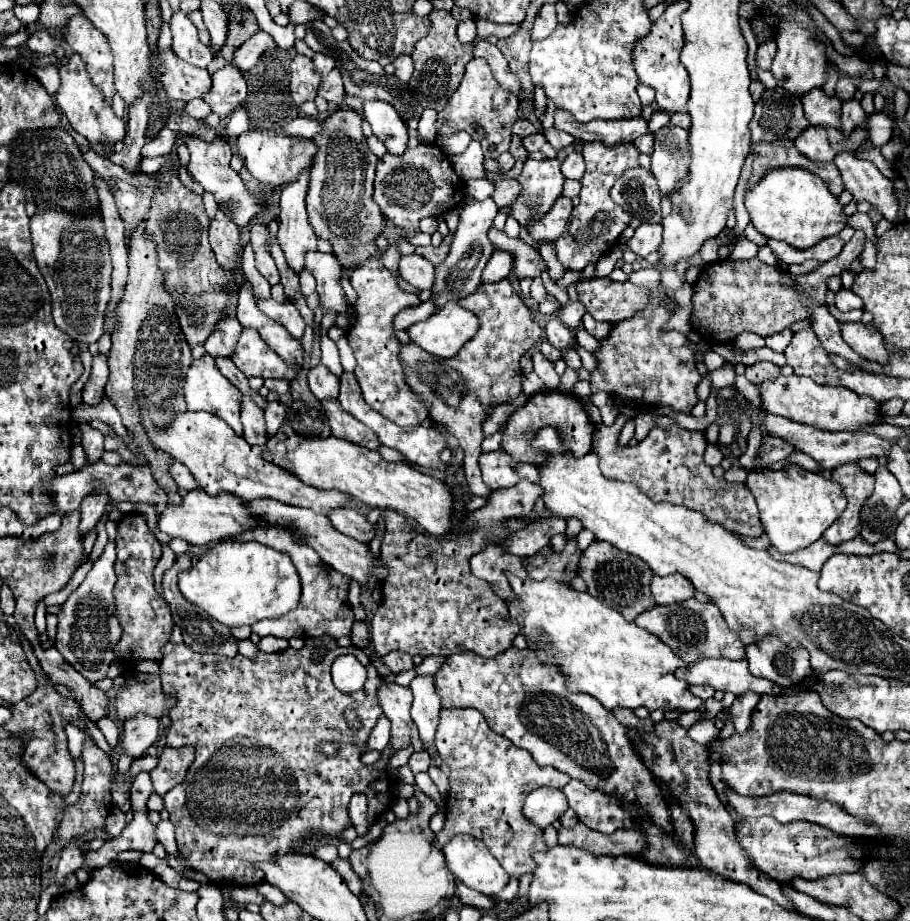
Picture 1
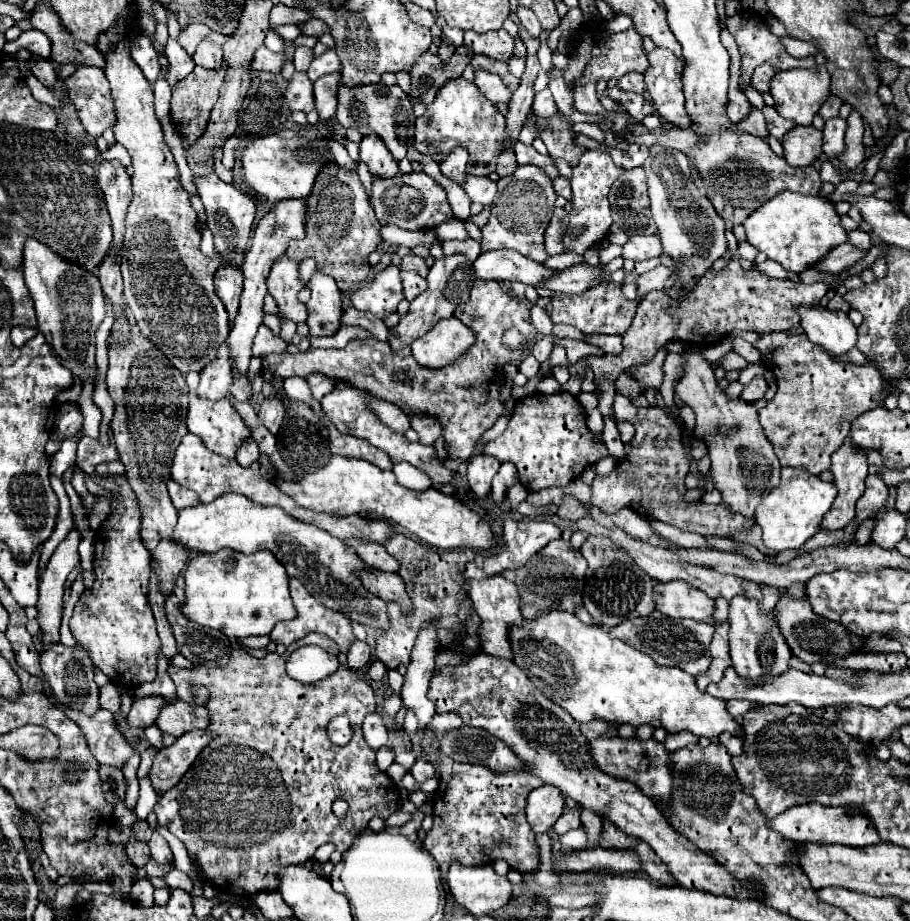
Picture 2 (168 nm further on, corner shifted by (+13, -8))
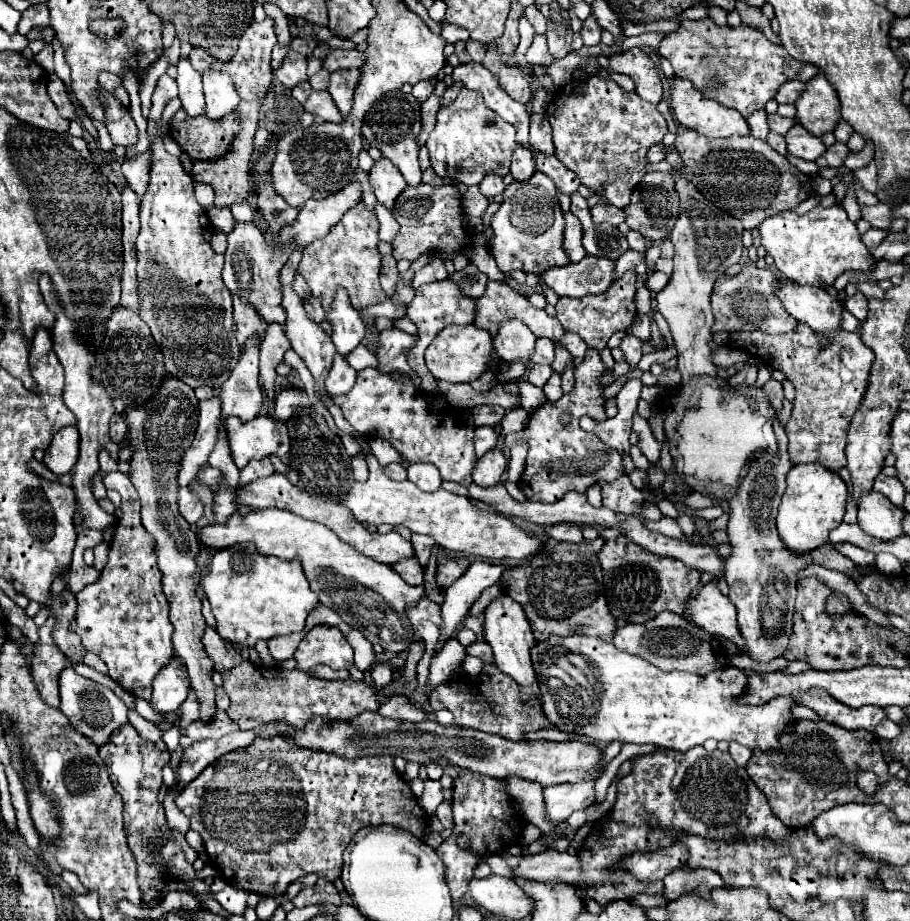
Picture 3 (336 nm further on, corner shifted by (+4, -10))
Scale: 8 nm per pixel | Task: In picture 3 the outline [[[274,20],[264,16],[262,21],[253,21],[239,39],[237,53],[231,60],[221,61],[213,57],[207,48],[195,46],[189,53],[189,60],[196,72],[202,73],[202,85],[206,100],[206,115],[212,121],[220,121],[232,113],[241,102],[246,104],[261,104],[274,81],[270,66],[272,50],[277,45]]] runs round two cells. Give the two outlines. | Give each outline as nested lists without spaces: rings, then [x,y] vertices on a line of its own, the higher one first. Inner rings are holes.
[[[264,16],[262,21],[253,21],[244,31],[239,39],[237,53],[231,60],[221,61],[213,57],[207,48],[195,46],[189,53],[189,60],[196,72],[204,73],[206,69],[215,69],[228,73],[235,85],[241,102],[246,104],[261,104],[266,97],[267,89],[270,89],[271,82],[274,81],[273,71],[270,66],[272,50],[277,45],[277,34],[275,33],[274,20],[270,16]]]
[[[206,69],[202,73],[202,85],[206,100],[206,115],[212,121],[220,121],[232,113],[241,99],[228,73],[215,69]]]

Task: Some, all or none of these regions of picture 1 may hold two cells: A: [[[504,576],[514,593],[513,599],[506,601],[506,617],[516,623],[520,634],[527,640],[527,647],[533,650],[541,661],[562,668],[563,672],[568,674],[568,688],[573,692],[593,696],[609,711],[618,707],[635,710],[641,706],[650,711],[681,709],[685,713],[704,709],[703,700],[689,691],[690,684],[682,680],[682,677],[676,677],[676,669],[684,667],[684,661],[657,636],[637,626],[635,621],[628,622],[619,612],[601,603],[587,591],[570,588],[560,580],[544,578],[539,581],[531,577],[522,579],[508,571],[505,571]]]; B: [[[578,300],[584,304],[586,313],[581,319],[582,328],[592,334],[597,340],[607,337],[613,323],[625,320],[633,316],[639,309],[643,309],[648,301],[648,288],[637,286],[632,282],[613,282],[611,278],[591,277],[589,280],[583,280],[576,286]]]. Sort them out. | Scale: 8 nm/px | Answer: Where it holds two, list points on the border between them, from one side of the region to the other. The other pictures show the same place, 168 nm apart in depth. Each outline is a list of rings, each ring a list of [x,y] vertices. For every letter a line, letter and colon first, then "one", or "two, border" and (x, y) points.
A: one
B: two, border (586, 313), (588, 312), (596, 319), (608, 321), (611, 324)

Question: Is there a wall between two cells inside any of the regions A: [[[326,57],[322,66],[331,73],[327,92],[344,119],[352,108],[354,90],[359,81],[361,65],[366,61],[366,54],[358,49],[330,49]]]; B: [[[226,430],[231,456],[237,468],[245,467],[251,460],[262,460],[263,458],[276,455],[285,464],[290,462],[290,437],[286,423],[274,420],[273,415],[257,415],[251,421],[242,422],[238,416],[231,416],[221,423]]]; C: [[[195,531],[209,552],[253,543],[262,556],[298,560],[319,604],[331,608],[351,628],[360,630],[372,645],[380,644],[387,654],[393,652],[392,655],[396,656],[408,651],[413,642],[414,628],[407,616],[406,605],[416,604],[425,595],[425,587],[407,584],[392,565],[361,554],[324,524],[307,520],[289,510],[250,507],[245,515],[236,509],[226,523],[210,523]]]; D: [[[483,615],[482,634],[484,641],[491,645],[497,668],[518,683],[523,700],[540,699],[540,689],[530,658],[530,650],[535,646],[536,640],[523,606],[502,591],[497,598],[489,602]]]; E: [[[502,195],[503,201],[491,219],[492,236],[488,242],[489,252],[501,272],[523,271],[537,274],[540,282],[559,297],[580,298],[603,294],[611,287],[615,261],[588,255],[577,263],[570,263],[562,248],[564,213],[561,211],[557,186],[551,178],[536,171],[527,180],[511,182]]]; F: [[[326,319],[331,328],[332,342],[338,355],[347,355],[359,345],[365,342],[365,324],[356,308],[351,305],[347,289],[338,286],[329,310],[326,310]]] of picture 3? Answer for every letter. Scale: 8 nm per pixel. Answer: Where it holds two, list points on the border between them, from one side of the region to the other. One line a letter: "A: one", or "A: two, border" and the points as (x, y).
A: two, border (359, 69), (338, 69), (331, 73)
B: one
C: one
D: one
E: two, border (570, 263), (543, 269), (537, 274)
F: one

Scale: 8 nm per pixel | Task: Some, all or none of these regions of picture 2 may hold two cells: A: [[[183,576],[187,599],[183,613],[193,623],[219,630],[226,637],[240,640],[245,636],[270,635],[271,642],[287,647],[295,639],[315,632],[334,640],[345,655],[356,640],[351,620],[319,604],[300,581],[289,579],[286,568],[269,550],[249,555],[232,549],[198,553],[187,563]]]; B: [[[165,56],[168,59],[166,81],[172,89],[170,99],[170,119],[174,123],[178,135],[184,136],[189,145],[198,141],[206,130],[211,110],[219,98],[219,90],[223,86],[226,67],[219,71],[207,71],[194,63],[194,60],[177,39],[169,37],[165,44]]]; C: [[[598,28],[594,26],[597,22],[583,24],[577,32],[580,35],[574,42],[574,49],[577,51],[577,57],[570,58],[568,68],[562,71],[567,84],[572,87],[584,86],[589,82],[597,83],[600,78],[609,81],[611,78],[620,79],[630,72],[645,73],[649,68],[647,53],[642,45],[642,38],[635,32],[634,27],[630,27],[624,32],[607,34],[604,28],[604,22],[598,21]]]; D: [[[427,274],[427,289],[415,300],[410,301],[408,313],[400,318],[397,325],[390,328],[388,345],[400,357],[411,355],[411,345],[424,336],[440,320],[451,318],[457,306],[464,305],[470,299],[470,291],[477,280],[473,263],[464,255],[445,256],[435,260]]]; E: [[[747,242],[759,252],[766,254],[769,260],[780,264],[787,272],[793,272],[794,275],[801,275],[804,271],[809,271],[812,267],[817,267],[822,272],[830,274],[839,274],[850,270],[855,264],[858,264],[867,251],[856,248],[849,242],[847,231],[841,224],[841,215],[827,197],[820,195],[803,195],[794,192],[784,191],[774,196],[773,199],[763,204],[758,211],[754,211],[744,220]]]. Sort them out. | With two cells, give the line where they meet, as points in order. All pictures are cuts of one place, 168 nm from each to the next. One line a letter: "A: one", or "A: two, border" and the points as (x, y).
A: two, border (289, 579), (288, 589), (296, 614), (291, 619), (280, 621), (269, 634)
B: two, border (196, 64), (187, 76), (176, 83), (173, 89)
C: one
D: one
E: two, border (848, 242), (845, 241), (834, 247), (817, 266)

